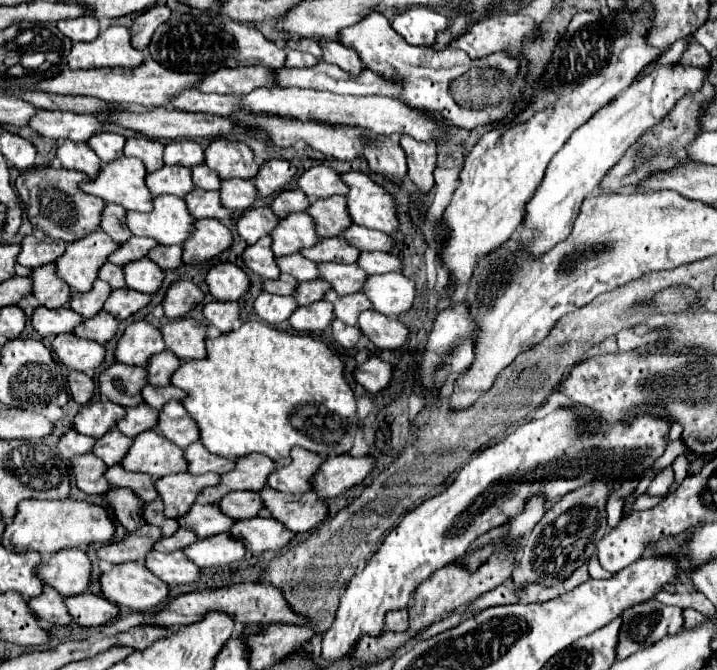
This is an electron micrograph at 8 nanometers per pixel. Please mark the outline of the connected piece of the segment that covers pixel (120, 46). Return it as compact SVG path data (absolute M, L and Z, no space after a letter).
M109 26L91 42L73 42L73 48L67 56L69 68L87 70L87 68L133 68L139 66L145 58L145 52L131 46L131 34L123 26Z

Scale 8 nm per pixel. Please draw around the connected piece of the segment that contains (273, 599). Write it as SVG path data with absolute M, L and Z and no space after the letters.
M233 584L227 588L217 588L217 590L203 590L203 592L191 592L191 594L183 594L175 600L171 600L161 612L153 614L155 624L161 626L187 626L191 622L199 622L207 612L217 610L217 612L225 612L233 618L235 624L299 624L299 626L309 626L311 620L295 614L291 610L291 606L287 604L283 592L275 586L269 584Z

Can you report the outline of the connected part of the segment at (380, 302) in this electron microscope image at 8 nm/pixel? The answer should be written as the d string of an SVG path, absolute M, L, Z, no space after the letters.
M401 272L369 276L363 292L371 298L373 308L385 316L405 314L415 302L415 282Z

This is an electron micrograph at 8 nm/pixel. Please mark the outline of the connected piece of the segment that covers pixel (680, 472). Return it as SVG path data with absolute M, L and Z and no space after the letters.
M685 450L673 461L671 468L673 468L673 474L675 474L675 482L683 482L685 476L687 476L687 455L688 451Z

